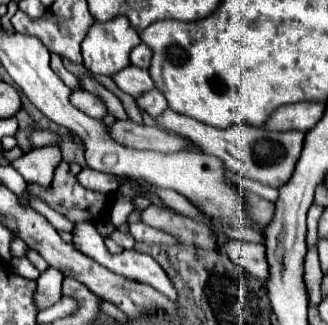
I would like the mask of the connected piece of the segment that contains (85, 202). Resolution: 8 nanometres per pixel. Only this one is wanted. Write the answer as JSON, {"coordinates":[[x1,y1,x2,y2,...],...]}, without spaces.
{"coordinates":[[65,162,55,170,55,180,49,190,29,184,29,190,43,198,53,210,67,216,71,222,75,220,93,220,97,212,103,212,103,206,109,202,107,194,91,192,77,184,77,178,69,174,69,166]]}

